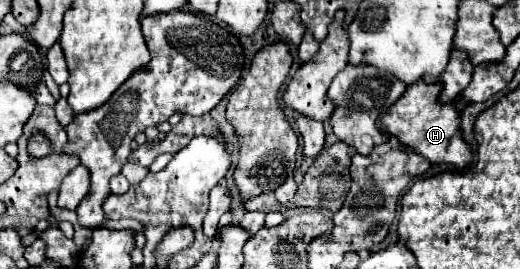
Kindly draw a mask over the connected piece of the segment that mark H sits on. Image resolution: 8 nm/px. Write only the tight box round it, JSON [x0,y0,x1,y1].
[382,79,472,169]

